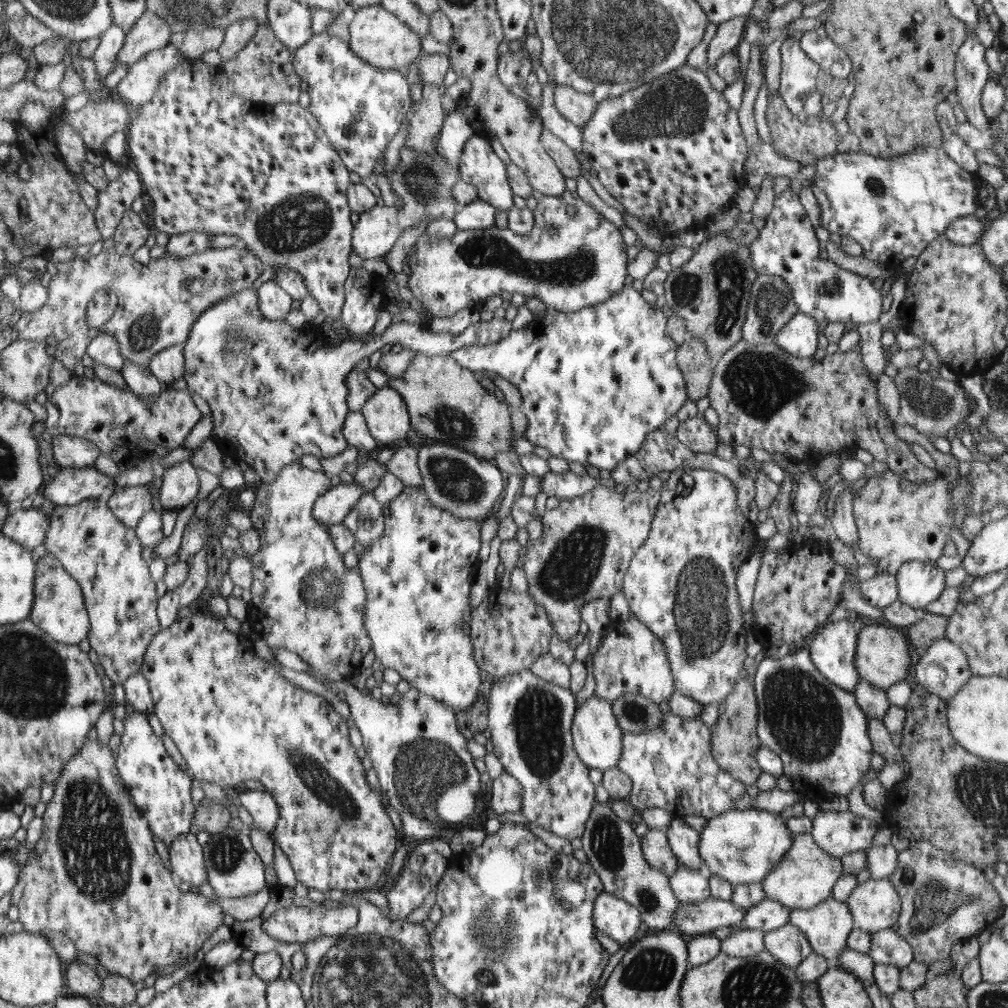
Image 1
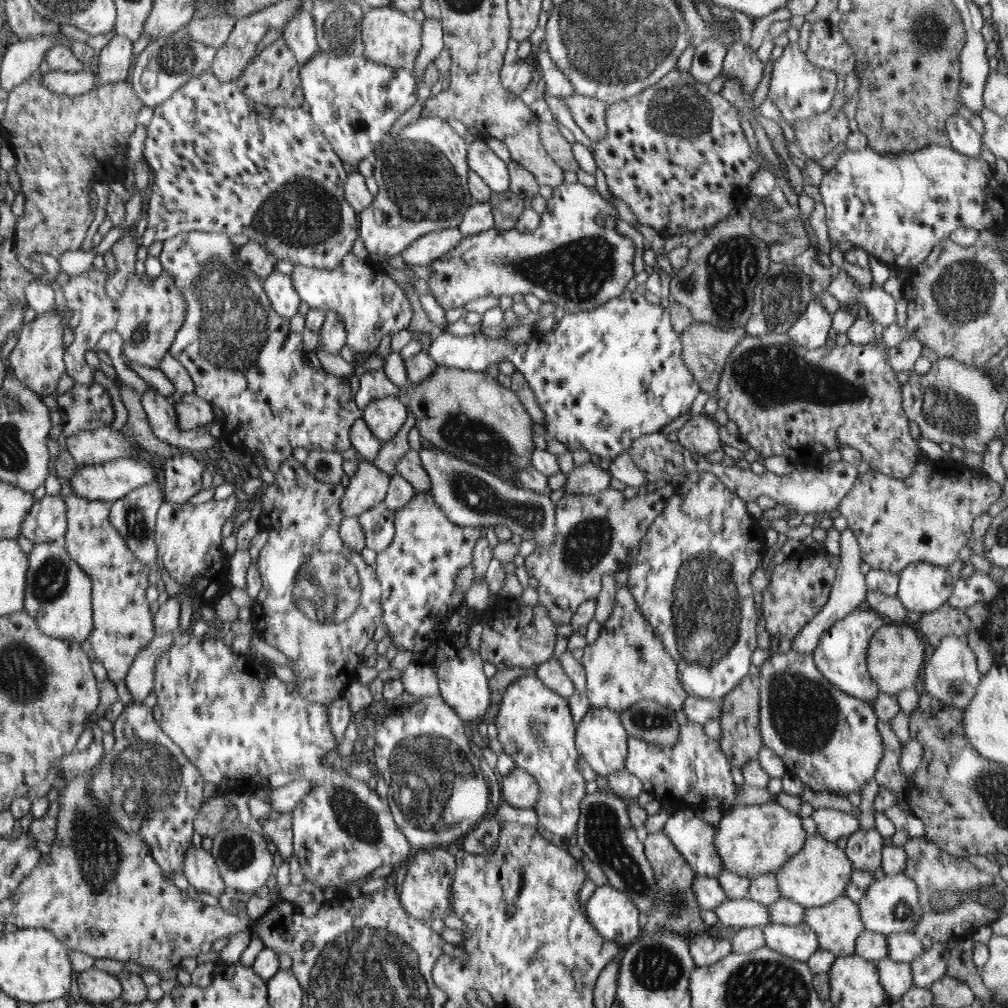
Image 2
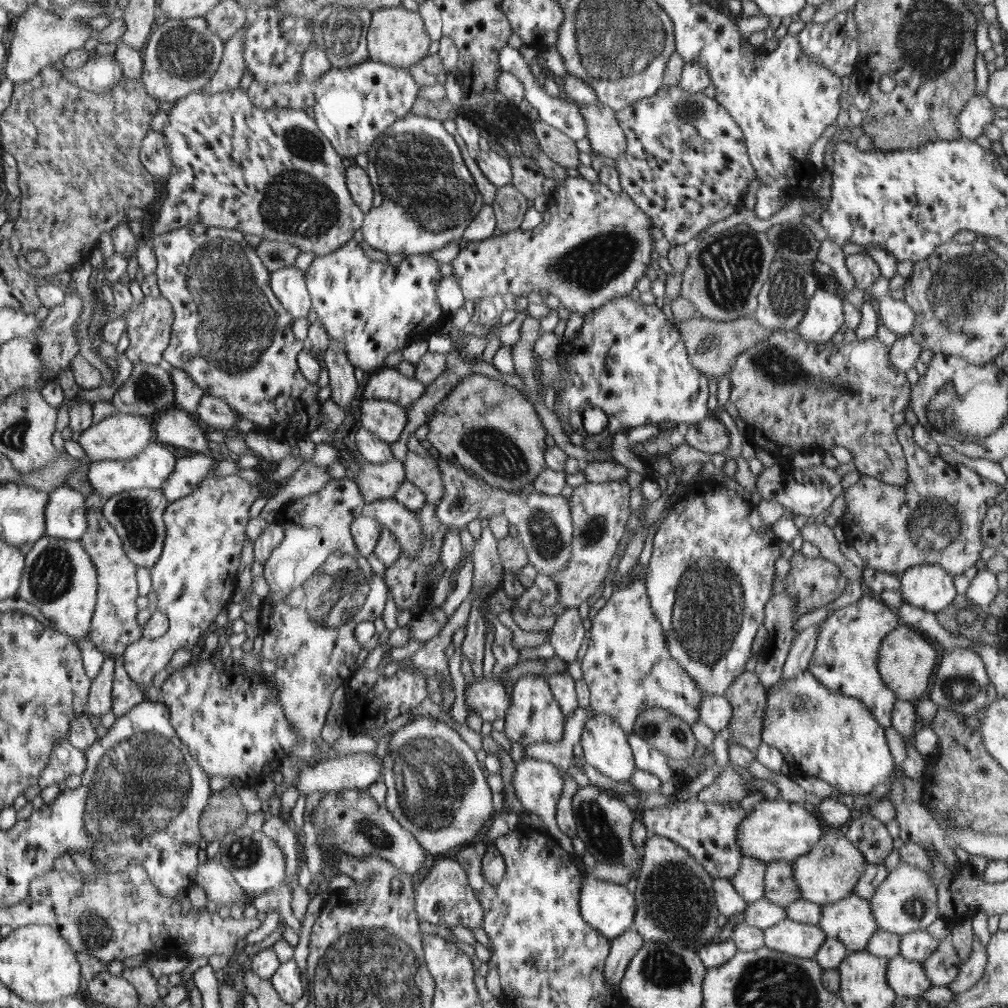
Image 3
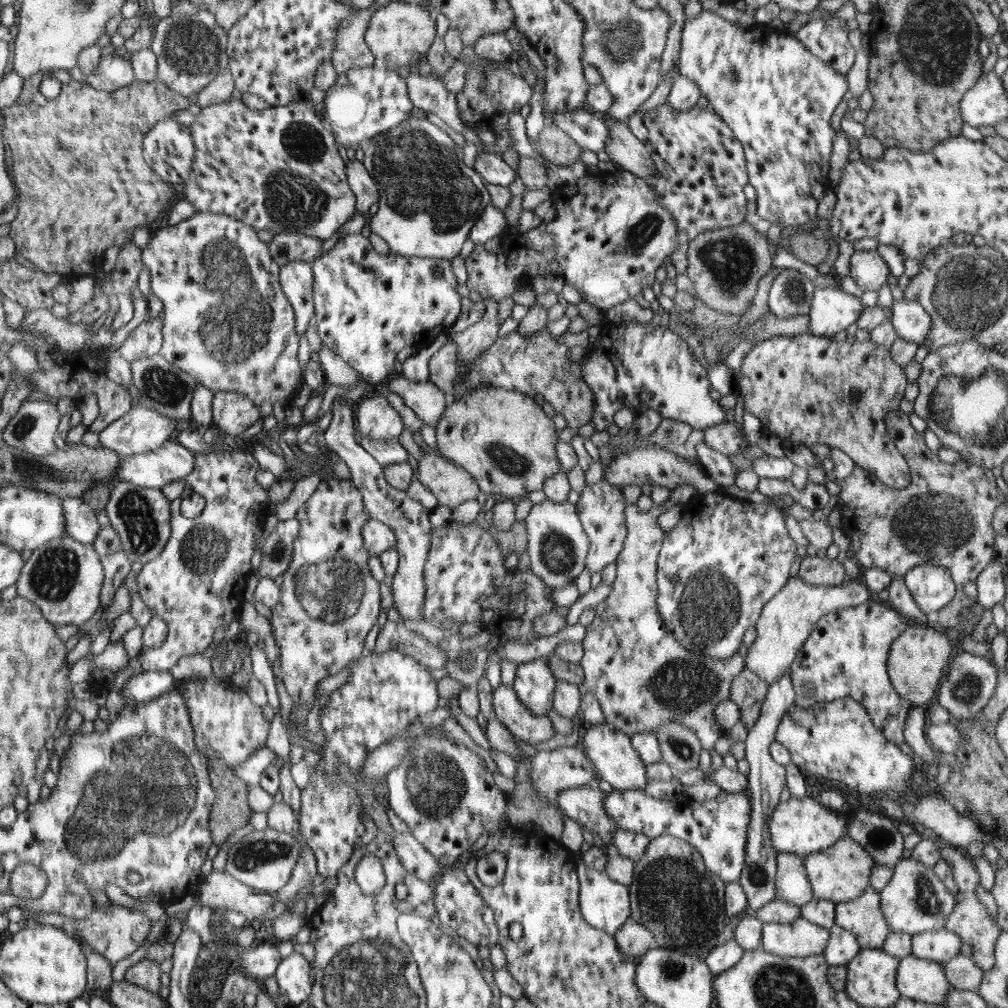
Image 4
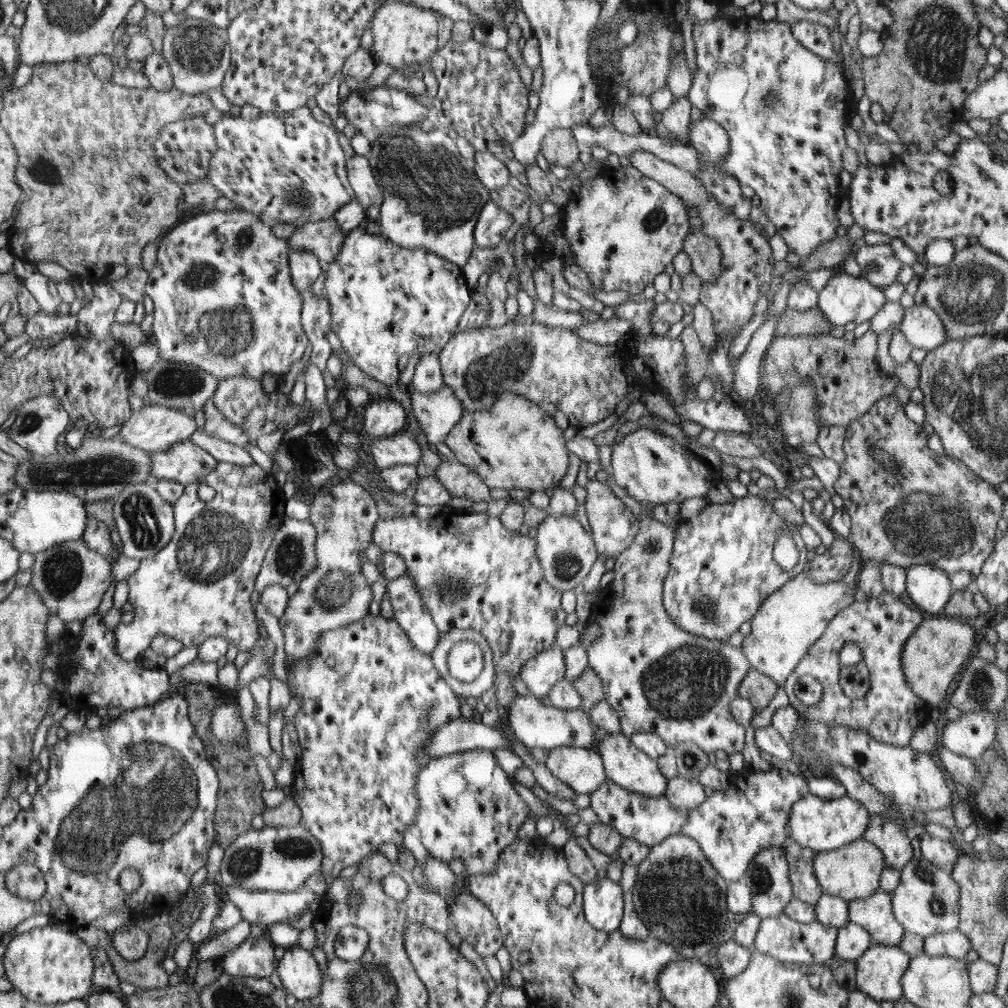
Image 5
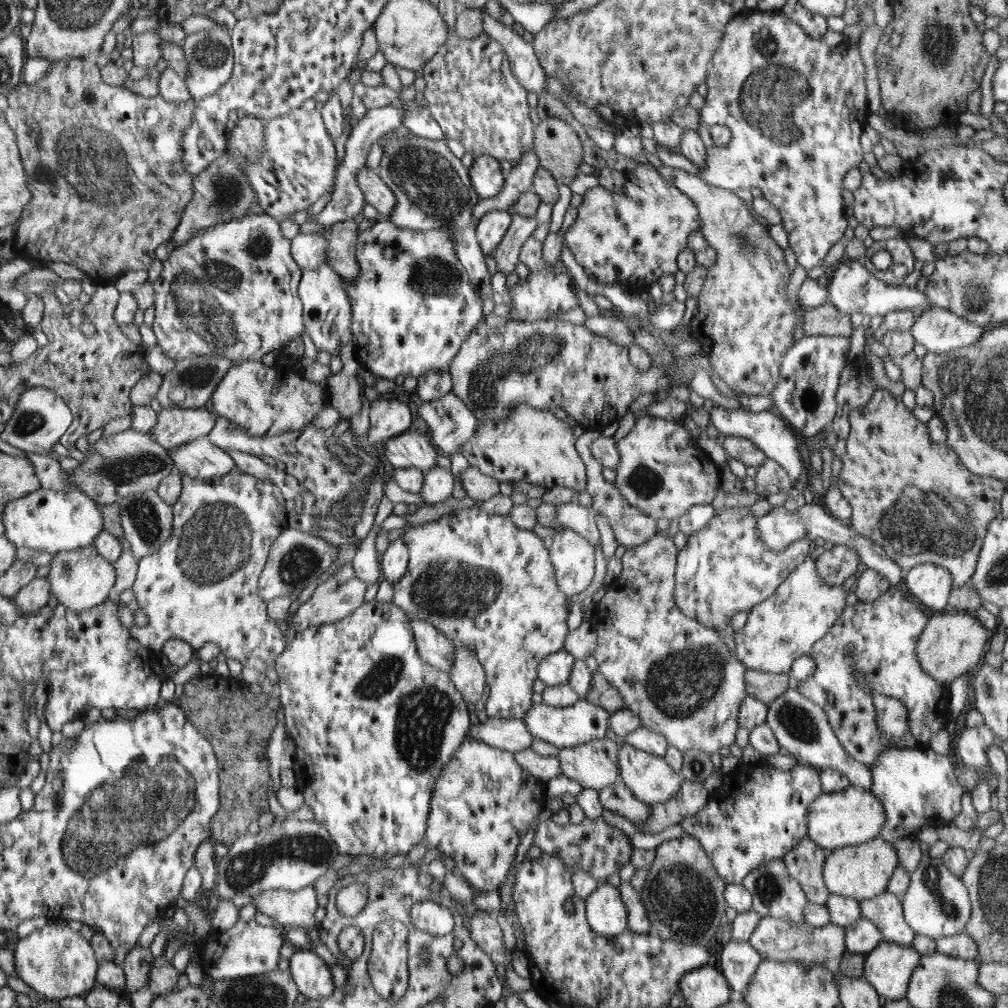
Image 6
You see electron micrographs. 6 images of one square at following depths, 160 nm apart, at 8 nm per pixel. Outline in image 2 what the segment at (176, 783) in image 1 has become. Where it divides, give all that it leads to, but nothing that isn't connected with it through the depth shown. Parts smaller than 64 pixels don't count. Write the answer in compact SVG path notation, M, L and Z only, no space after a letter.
M143 704L127 705L113 722L112 734L114 746L110 752L104 752L95 776L91 778L91 797L99 806L106 806L111 811L111 819L118 827L124 828L128 835L140 835L150 846L151 854L163 869L163 874L171 876L183 872L187 850L192 847L194 816L202 806L202 772L183 750L156 724L152 709Z

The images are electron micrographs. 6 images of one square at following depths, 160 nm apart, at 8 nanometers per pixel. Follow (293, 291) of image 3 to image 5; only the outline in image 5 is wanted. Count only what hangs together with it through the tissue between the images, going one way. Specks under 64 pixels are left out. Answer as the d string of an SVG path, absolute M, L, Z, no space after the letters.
M296 249L290 250L290 269L296 290L301 294L322 274L324 266L313 252Z

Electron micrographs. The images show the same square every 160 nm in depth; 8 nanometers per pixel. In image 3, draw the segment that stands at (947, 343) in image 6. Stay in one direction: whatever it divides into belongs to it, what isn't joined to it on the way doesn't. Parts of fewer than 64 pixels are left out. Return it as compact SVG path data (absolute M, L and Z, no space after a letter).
M884 295L875 301L875 307L888 330L898 336L910 335L915 326L915 312L904 300Z

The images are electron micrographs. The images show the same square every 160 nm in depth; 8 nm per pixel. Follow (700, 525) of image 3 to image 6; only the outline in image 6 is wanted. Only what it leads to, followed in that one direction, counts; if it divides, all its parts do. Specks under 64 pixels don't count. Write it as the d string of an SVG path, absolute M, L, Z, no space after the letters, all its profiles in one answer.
M749 507L716 509L710 522L705 524L702 530L688 536L686 546L678 552L674 576L676 608L684 616L692 618L693 621L714 632L723 632L724 628L730 625L733 616L744 609L751 610L754 605L760 604L760 602L772 596L776 588L808 558L810 543L808 538L794 540L783 552L768 550L757 531L757 520L760 517L754 517L750 513Z

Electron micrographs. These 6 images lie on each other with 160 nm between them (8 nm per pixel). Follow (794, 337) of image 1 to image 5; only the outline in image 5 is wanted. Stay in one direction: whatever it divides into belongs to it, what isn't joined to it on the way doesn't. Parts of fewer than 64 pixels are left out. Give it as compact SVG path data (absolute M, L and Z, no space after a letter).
M842 273L839 276L830 277L826 286L819 292L818 308L825 317L836 326L844 326L848 322L857 325L870 320L886 304L883 288L870 284L863 277Z

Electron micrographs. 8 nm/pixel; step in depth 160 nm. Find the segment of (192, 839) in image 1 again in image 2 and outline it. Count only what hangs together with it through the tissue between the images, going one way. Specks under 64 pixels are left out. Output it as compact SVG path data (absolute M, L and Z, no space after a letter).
M192 846L187 850L183 874L198 893L206 892L218 897L227 887L220 874L218 861L202 847Z

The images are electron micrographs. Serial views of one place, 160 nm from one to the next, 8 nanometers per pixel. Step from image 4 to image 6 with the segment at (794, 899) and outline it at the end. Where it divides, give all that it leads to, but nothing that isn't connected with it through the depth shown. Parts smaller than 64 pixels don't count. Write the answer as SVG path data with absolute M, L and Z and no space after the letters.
M805 837L783 858L787 871L800 883L810 903L826 905L831 895L823 879L823 864L828 853L829 850Z

